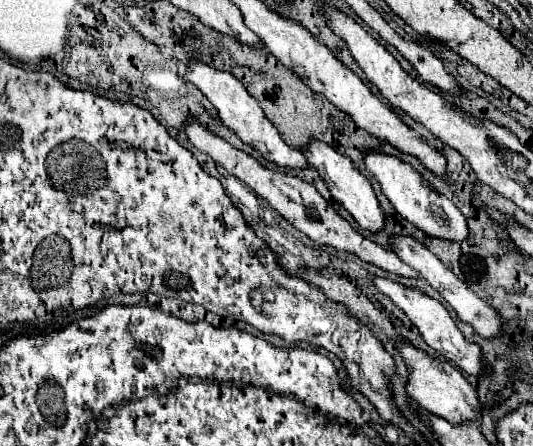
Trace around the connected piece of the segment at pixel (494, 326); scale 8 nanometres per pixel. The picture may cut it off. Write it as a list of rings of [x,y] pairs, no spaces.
[[[396,234],[396,236],[390,238],[390,246],[388,246],[388,248],[390,248],[402,262],[406,262],[408,266],[412,266],[412,268],[420,274],[422,280],[426,280],[434,290],[438,290],[438,292],[442,294],[442,298],[454,308],[454,312],[458,314],[458,318],[460,318],[462,322],[470,324],[480,336],[492,338],[492,336],[498,336],[498,334],[502,332],[502,328],[500,328],[502,322],[500,322],[498,312],[496,312],[490,304],[486,304],[484,300],[480,300],[474,292],[470,292],[468,286],[462,284],[462,280],[458,280],[458,278],[452,274],[450,268],[446,268],[430,250],[422,248],[422,244],[416,242],[412,236],[398,236],[398,234]]]

